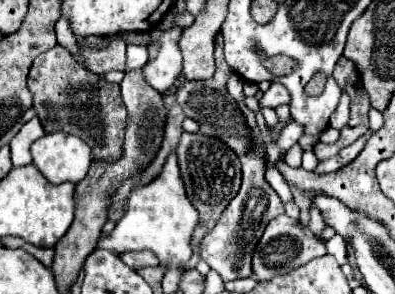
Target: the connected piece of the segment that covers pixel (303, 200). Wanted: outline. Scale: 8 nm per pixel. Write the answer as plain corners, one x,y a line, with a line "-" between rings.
291,187
292,190
292,194
293,194
293,200
295,203
297,203
297,205
299,205
300,211
301,211
301,215
300,215
300,223
304,226
307,227
308,226
308,222
309,222
309,209
310,209
310,197
316,194
321,194
323,195
323,193
318,193
315,191
311,191
311,192
304,192
304,191
299,191
299,189
297,189
297,187

